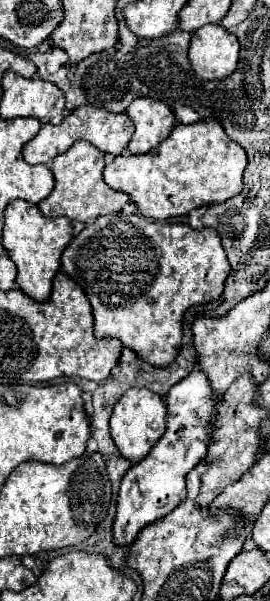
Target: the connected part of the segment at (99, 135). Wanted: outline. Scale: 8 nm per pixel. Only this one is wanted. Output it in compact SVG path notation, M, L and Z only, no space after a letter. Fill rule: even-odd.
M88 104L88 106L80 106L78 110L70 112L62 120L62 124L58 124L58 126L44 124L40 128L40 132L30 142L24 144L22 156L28 164L50 164L58 154L66 152L76 140L86 140L86 142L94 144L96 148L100 148L102 152L118 156L118 154L124 152L124 148L130 142L132 134L134 134L134 124L132 124L130 116L126 116L126 112L112 114L112 112L106 112L104 108L94 108L92 104Z

